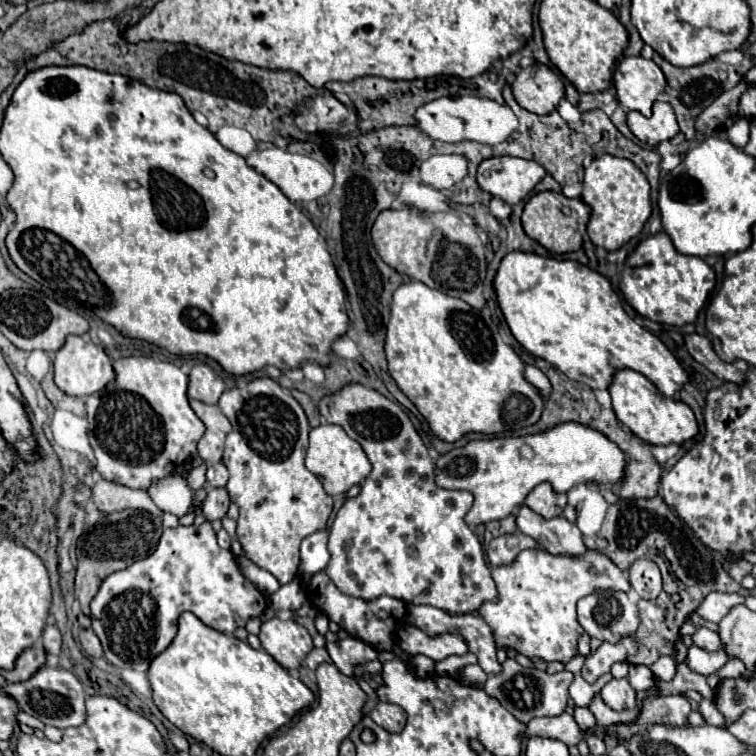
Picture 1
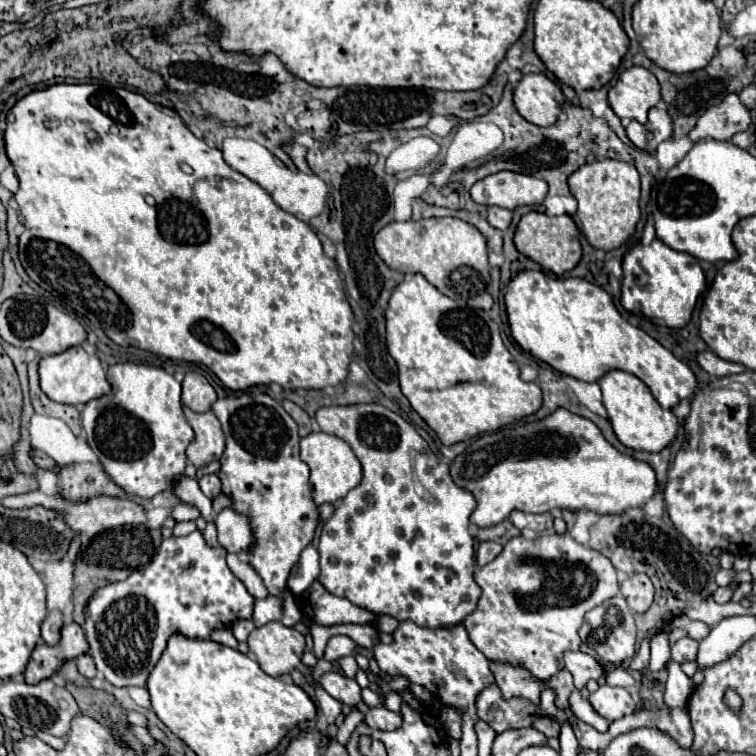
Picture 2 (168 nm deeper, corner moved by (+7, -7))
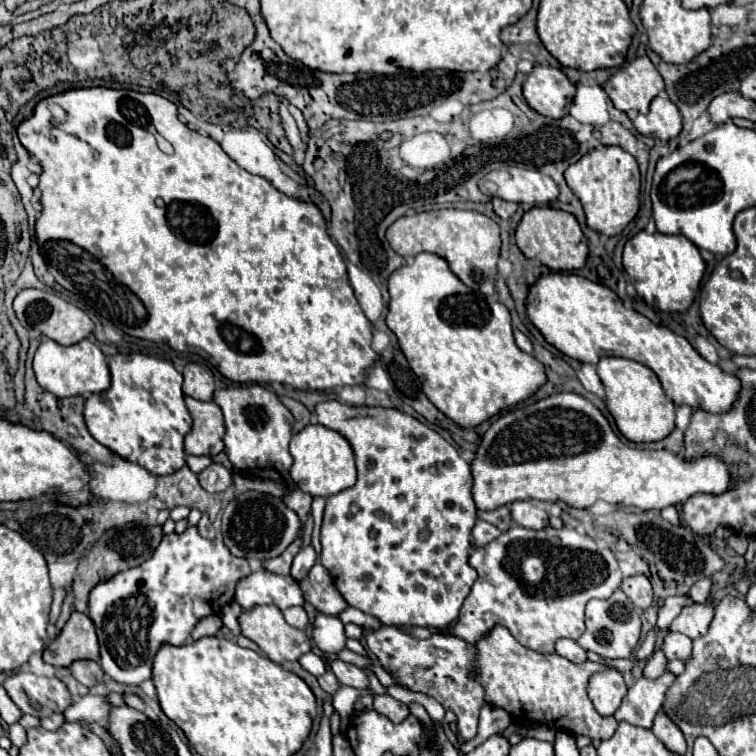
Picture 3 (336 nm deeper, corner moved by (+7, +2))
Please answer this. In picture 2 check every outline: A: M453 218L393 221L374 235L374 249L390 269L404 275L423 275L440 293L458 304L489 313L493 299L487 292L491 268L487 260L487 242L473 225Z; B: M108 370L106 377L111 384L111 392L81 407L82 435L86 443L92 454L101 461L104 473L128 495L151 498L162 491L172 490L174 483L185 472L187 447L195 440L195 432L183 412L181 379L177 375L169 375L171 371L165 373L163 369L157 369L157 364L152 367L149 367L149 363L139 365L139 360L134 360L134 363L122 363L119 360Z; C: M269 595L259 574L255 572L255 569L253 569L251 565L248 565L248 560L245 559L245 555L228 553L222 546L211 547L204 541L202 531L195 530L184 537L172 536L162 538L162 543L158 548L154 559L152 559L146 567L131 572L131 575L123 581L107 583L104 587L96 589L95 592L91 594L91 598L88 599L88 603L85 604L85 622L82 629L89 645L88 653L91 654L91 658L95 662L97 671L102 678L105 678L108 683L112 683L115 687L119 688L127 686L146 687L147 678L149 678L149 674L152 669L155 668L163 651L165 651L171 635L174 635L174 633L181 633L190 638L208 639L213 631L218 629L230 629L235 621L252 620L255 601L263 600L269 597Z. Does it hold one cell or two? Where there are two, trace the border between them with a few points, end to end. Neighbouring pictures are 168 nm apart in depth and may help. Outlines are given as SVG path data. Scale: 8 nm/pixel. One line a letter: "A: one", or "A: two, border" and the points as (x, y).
A: one
B: one
C: two, border (227, 552), (225, 556), (227, 568), (255, 600)

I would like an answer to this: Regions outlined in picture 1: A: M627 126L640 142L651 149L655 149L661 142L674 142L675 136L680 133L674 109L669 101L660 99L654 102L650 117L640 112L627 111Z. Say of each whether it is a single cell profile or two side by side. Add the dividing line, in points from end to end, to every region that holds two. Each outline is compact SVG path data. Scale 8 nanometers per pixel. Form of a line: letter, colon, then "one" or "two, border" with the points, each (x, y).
A: one

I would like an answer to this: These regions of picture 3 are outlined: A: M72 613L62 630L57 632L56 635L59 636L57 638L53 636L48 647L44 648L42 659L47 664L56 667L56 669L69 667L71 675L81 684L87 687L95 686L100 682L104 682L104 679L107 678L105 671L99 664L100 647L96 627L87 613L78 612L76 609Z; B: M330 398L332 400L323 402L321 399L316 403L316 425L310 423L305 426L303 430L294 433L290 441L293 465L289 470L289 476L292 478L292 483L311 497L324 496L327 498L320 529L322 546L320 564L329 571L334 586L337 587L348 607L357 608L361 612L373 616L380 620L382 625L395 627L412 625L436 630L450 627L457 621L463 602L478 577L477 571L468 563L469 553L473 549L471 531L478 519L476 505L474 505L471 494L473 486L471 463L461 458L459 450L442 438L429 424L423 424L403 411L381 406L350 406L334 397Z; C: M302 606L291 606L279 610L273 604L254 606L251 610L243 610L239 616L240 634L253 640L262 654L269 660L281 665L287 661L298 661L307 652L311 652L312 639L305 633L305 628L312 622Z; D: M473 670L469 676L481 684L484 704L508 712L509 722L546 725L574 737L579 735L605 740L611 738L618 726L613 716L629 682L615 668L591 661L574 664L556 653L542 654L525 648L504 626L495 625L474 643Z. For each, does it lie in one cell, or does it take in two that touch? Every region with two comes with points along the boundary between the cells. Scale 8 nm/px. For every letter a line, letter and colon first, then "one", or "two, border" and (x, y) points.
A: two, border (98, 663), (93, 659), (77, 659), (68, 666)
B: two, border (317, 422), (337, 431), (350, 445), (357, 473), (352, 485), (333, 493), (327, 498)
C: two, border (282, 610), (282, 616), (288, 623), (304, 631)
D: two, border (605, 666), (595, 671), (588, 678), (586, 692), (594, 709), (600, 715), (612, 716)

